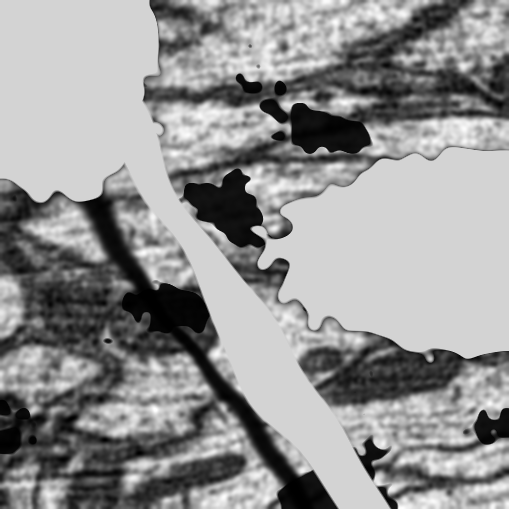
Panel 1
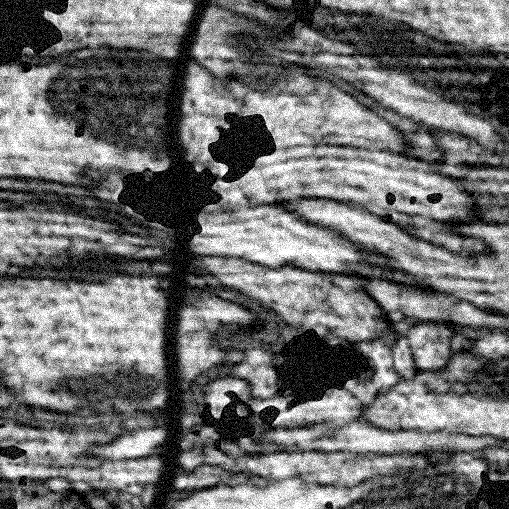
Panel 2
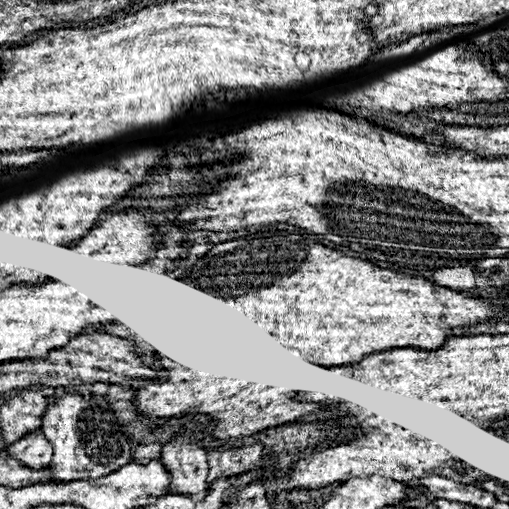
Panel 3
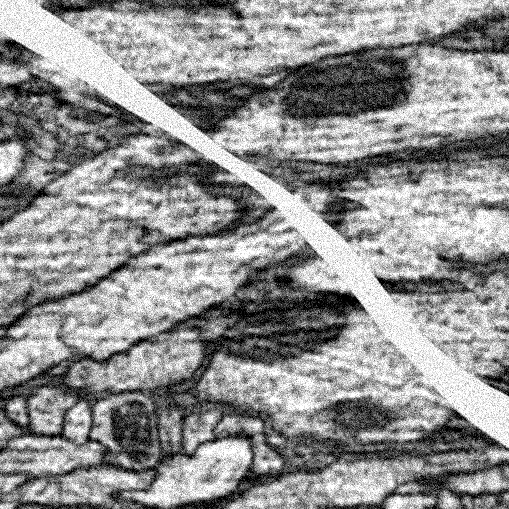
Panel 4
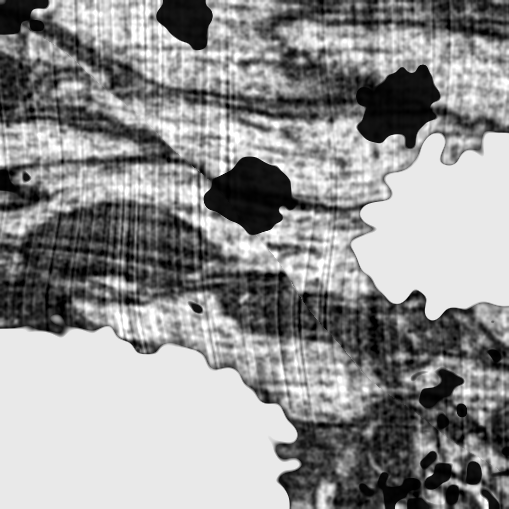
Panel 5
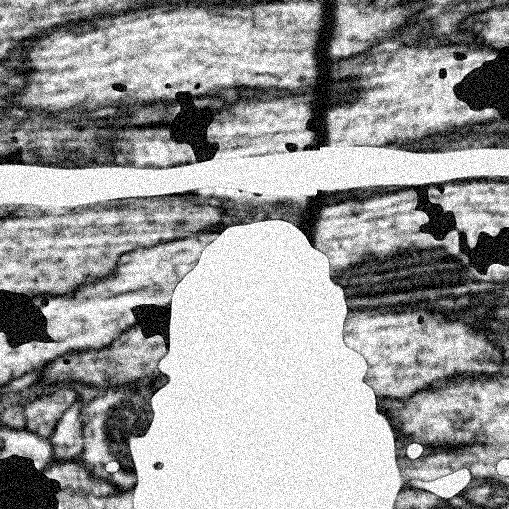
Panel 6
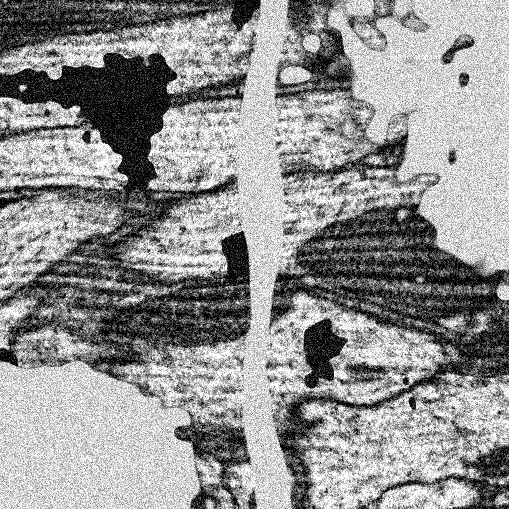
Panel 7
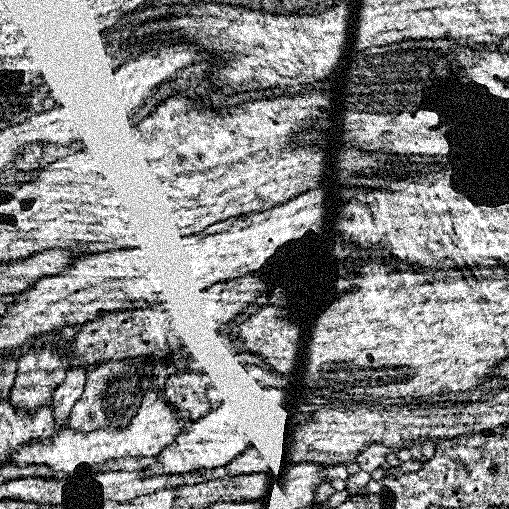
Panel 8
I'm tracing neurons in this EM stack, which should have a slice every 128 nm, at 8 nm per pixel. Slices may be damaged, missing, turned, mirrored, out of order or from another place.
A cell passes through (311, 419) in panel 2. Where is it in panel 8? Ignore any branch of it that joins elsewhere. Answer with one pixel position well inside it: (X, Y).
(153, 427)

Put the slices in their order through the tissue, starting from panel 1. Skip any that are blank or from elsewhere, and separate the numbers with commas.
1, 5, 7, 3, 6, 4, 8, 2

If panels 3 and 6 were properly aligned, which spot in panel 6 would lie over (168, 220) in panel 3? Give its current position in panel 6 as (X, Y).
(184, 267)

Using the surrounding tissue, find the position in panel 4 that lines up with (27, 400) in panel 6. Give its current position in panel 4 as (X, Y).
(26, 409)

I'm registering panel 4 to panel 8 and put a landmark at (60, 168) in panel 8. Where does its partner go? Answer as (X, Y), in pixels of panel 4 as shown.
(92, 168)

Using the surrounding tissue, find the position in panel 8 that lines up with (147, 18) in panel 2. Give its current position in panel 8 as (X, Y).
(373, 16)

